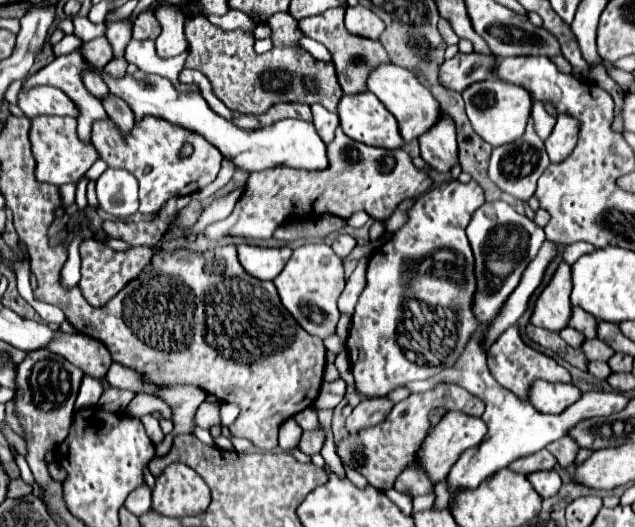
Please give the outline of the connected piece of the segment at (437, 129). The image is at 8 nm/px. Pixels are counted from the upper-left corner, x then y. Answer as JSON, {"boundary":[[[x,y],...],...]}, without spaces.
{"boundary":[[[440,111],[438,121],[418,137],[422,159],[436,171],[450,171],[458,163],[456,127],[450,115]]]}

